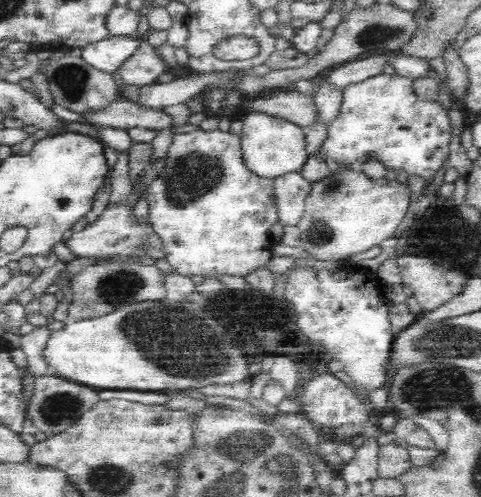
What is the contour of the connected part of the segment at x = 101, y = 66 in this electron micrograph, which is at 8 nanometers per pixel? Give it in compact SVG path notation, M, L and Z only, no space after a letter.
M110 37L86 45L80 56L96 70L116 76L117 70L134 54L138 45L140 43L134 37Z

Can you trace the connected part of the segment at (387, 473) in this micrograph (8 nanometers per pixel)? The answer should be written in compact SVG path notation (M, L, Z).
M403 443L384 444L378 448L378 476L397 479L413 468L409 452Z

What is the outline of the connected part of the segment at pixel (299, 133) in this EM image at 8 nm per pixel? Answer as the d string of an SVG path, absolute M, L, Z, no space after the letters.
M246 114L242 122L243 128L238 134L241 153L246 168L254 176L275 179L304 168L309 156L305 151L305 138L301 127L265 114Z

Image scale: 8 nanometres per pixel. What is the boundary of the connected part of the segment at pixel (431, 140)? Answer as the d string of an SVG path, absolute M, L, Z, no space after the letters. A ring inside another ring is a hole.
M382 72L374 75L373 77L368 77L359 84L347 87L343 91L342 104L340 104L337 117L327 124L326 136L319 144L316 155L320 156L320 160L324 160L326 164L334 168L339 167L357 170L360 169L361 164L372 160L372 162L380 162L380 166L388 172L387 174L391 178L400 178L401 180L405 180L408 176L416 176L416 178L422 178L422 180L426 181L430 180L434 174L438 174L438 172L442 170L442 166L448 162L448 158L450 158L450 144L452 144L452 140L454 140L454 124L450 122L448 111L446 111L446 108L444 108L440 102L437 102L437 100L433 98L419 98L417 91L414 89L412 79L396 73L388 75Z

